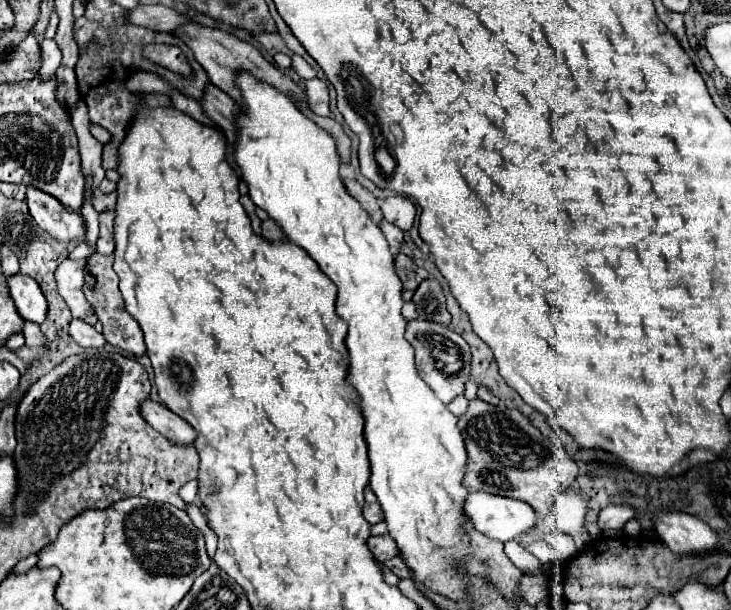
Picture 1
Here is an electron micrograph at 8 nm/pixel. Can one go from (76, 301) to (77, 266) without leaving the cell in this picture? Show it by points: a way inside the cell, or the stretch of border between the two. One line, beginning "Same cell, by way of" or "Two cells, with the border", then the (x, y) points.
Same cell, by way of (75, 301), (65, 274)

